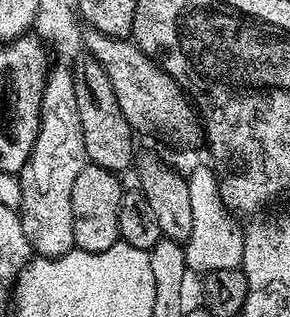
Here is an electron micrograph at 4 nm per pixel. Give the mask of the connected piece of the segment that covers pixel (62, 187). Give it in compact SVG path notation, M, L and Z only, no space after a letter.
M50 69L47 85L41 98L39 114L39 133L35 139L33 150L25 162L25 166L17 173L21 182L21 206L18 208L19 221L23 233L31 243L32 253L39 258L63 256L75 248L73 242L73 182L77 182L77 174L89 163L85 150L85 138L81 130L81 114L77 114L77 90L73 72Z

